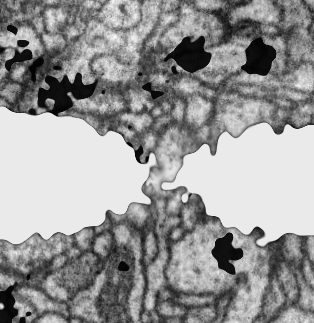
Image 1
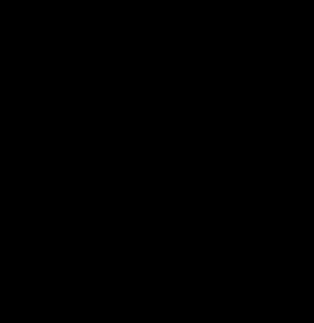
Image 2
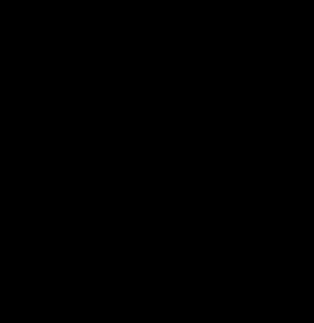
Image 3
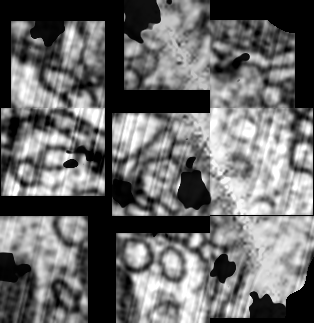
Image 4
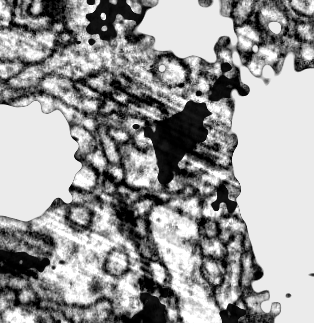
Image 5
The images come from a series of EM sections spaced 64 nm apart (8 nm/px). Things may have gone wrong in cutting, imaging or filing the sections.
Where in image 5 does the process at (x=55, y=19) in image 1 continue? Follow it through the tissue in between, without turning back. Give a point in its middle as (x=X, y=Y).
(x=242, y=11)

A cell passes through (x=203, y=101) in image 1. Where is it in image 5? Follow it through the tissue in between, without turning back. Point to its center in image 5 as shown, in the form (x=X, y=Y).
(x=103, y=82)

